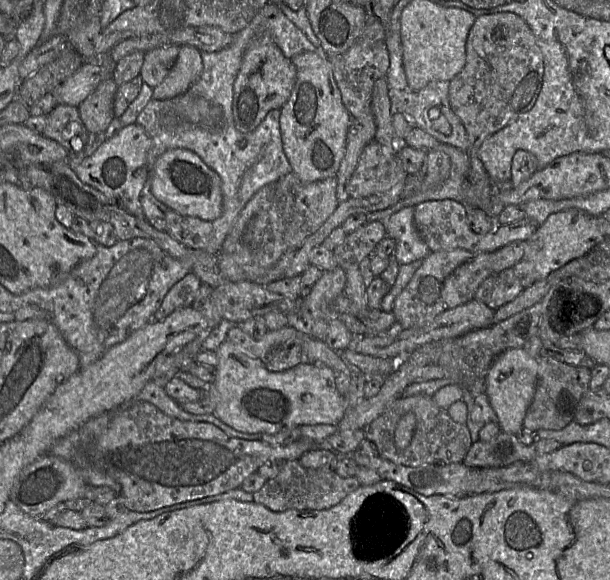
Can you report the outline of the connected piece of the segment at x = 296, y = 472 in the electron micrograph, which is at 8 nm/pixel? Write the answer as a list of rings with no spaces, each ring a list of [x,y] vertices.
[[[298,460],[282,464],[278,475],[265,482],[261,489],[253,493],[253,502],[275,512],[286,510],[325,510],[339,504],[347,495],[360,486],[356,476],[341,477],[333,469],[309,469]]]

